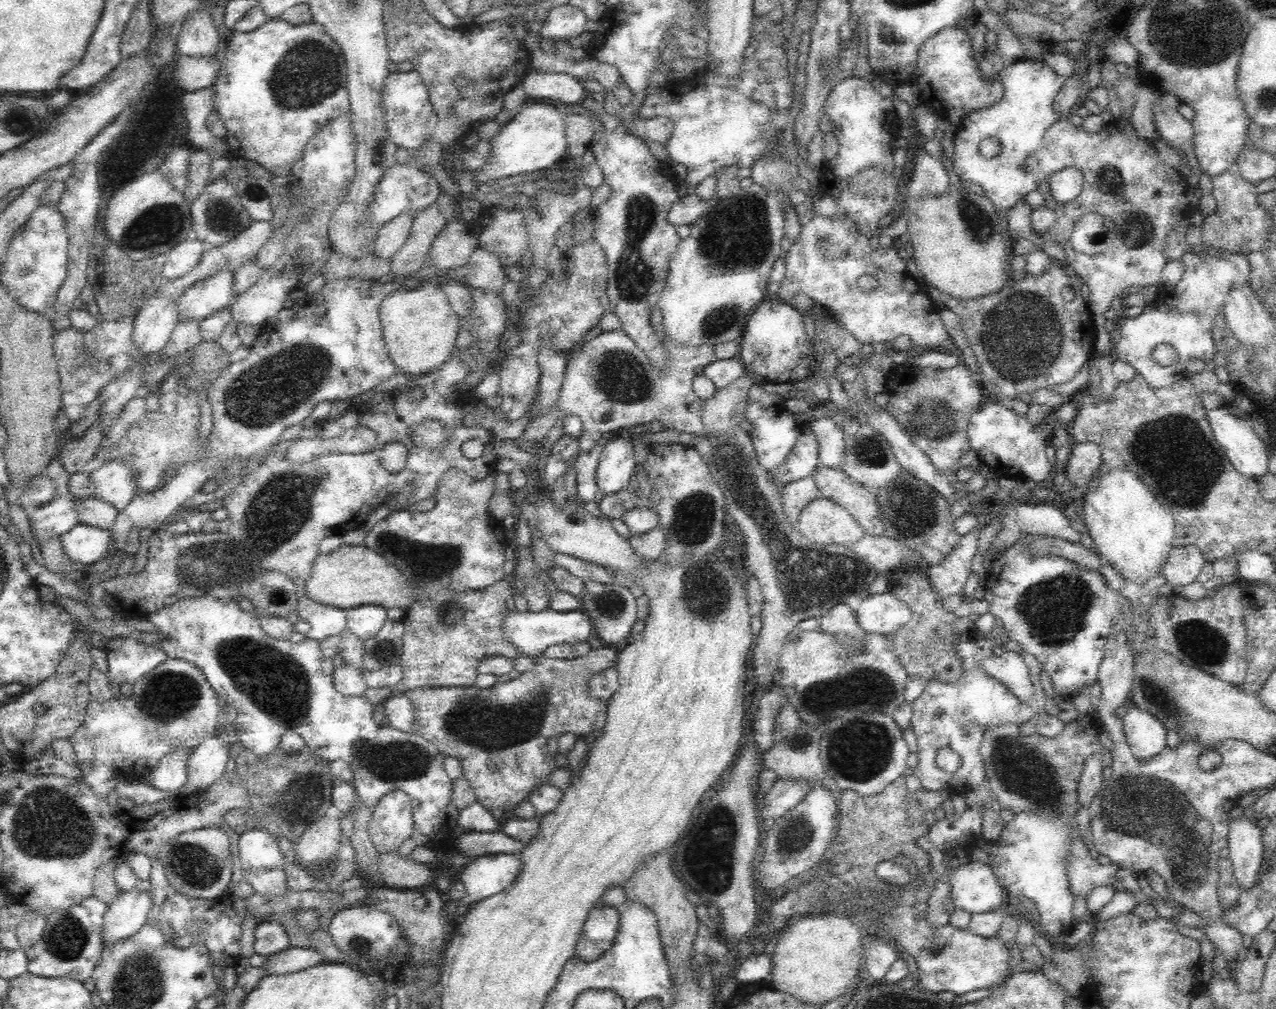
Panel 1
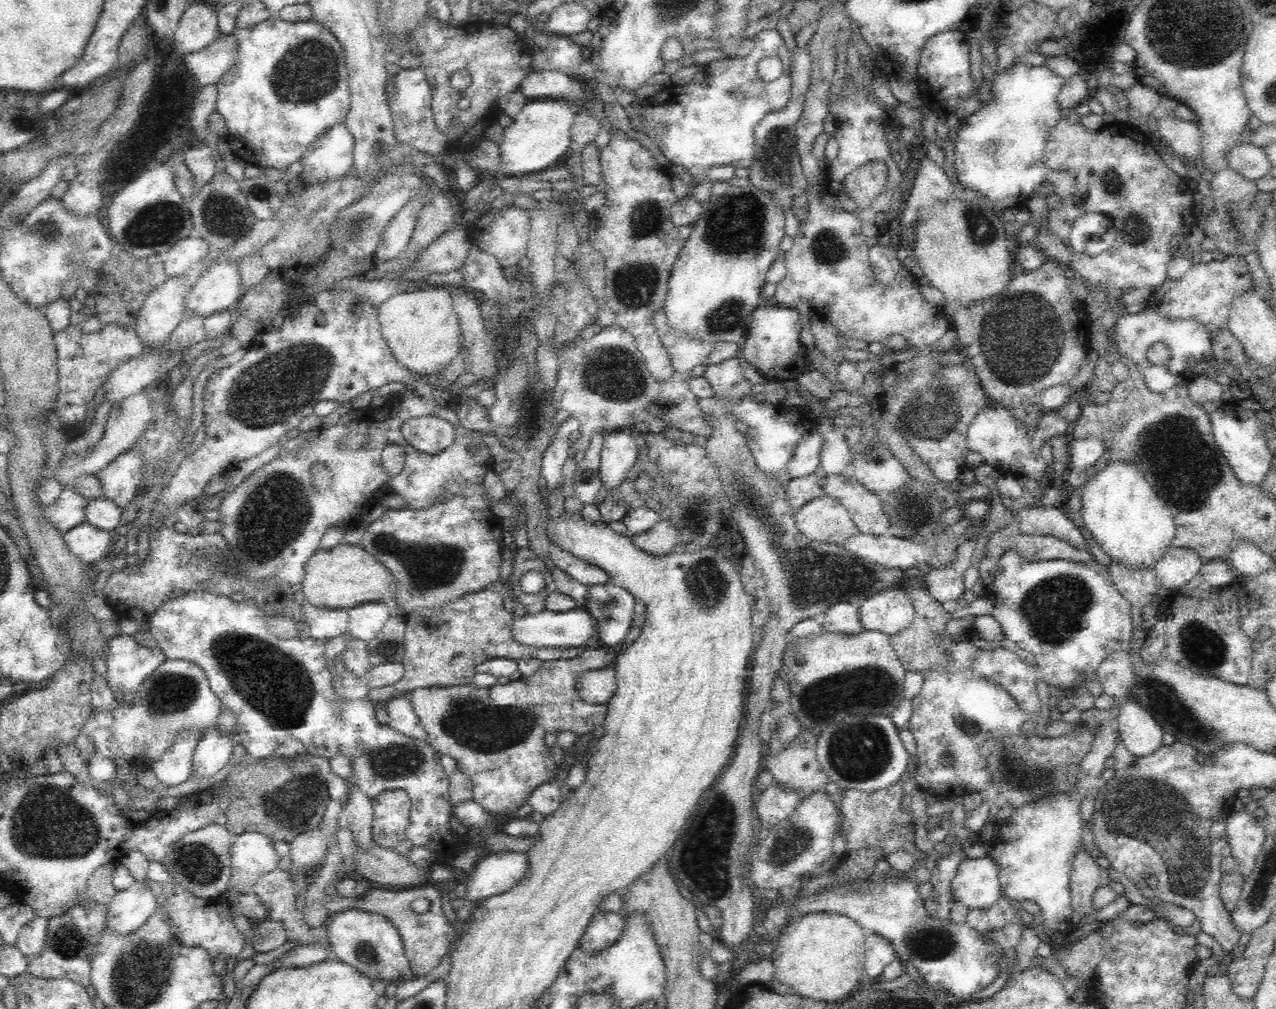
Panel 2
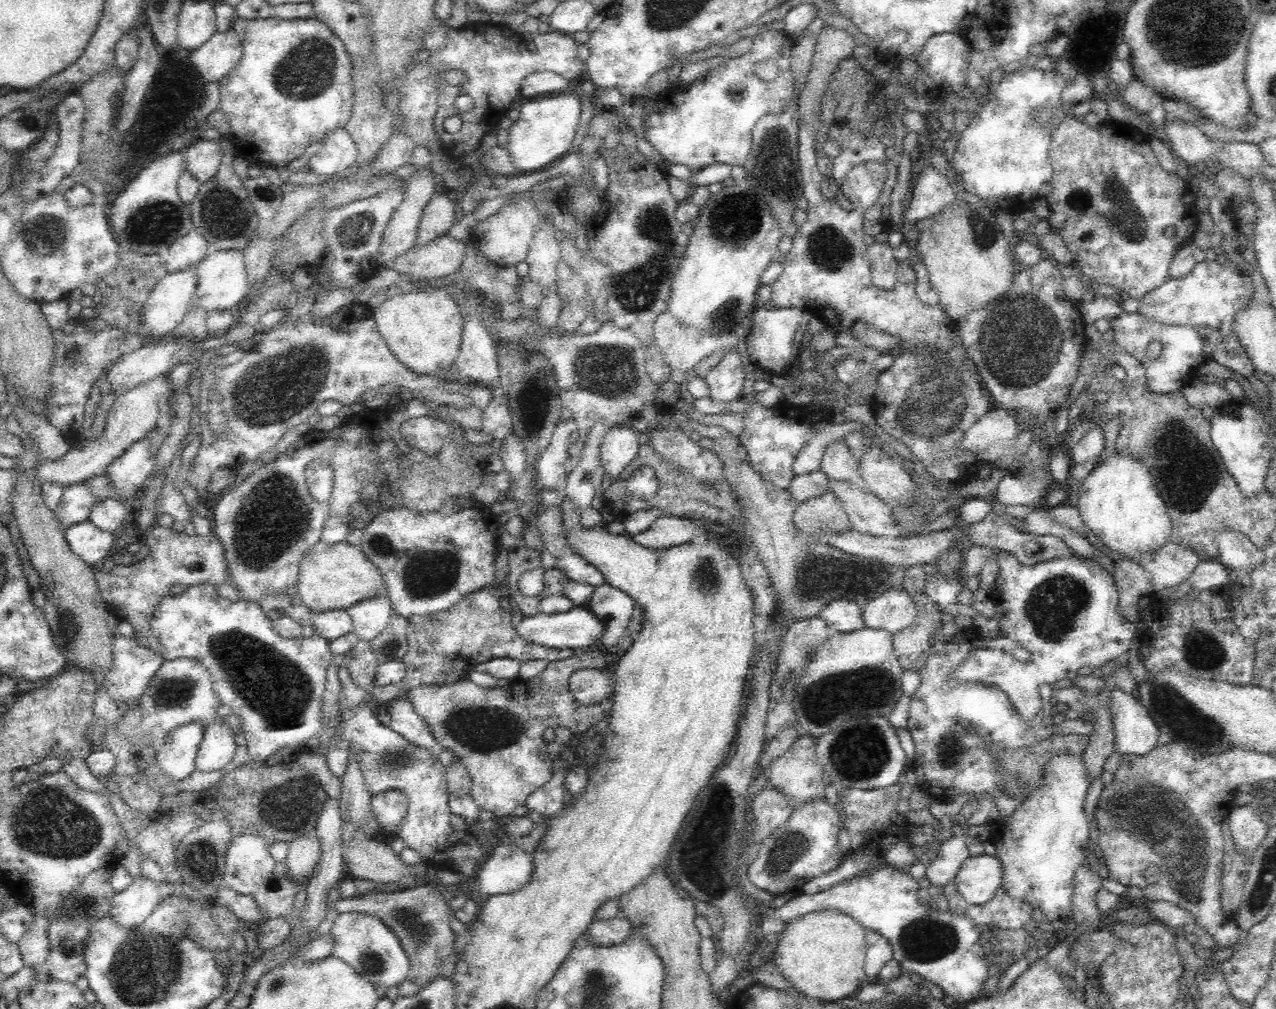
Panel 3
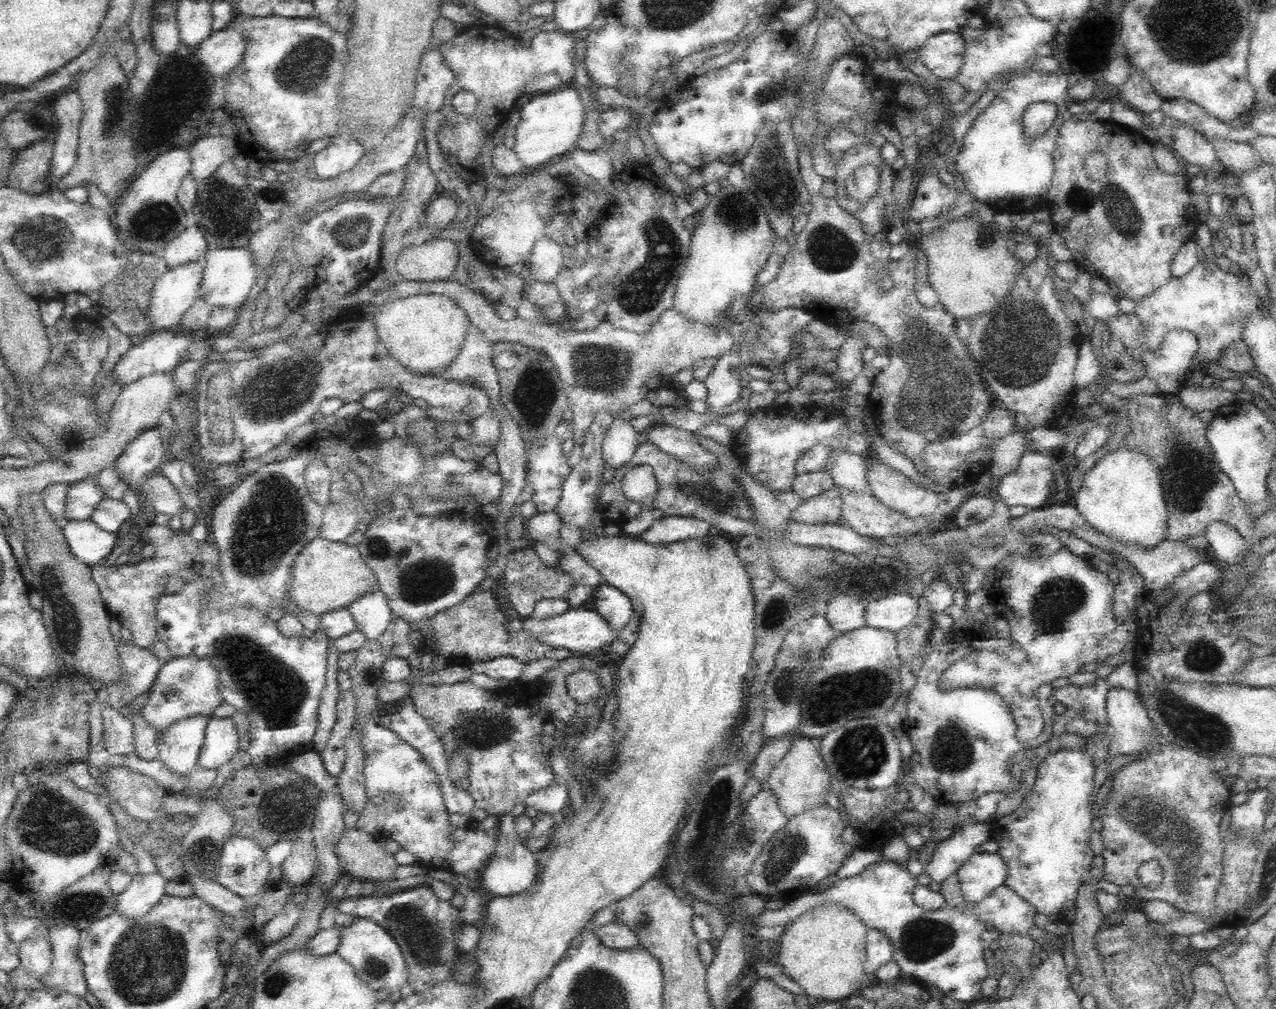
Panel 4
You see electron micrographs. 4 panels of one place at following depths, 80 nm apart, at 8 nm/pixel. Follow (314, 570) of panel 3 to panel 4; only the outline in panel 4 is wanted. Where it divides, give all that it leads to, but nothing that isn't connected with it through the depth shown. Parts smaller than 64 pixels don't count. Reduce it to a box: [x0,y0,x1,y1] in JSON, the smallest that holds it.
[289,535,378,617]

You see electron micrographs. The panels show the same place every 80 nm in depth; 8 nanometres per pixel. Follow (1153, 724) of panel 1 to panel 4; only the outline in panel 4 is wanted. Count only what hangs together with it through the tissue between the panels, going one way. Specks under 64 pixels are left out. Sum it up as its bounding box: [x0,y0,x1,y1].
[1106,688,1155,757]

